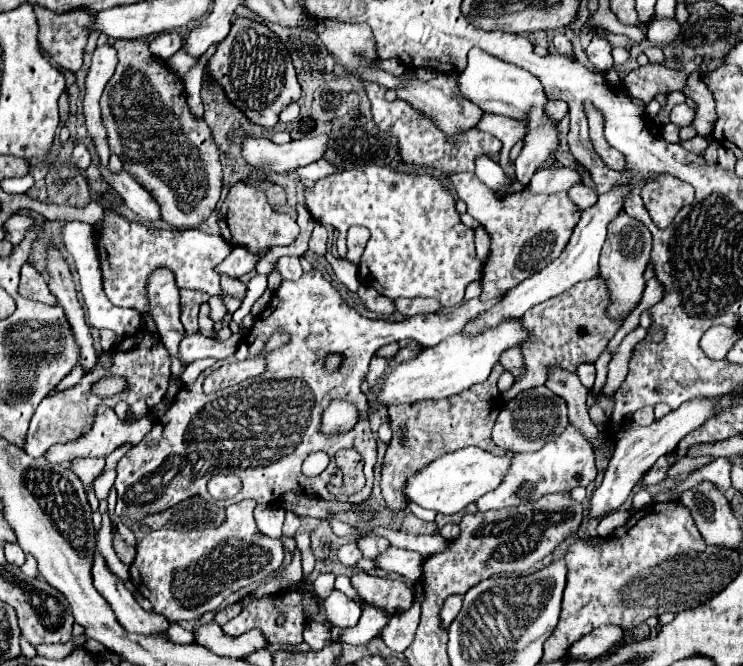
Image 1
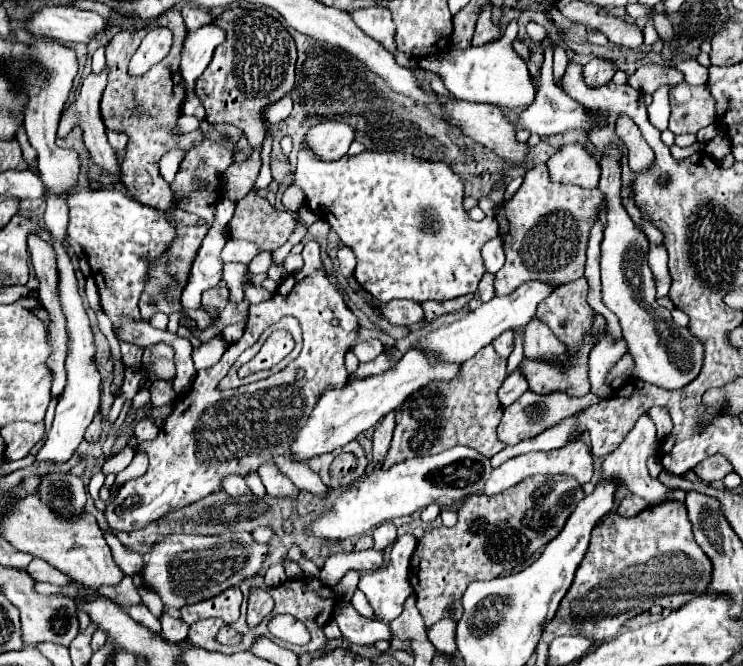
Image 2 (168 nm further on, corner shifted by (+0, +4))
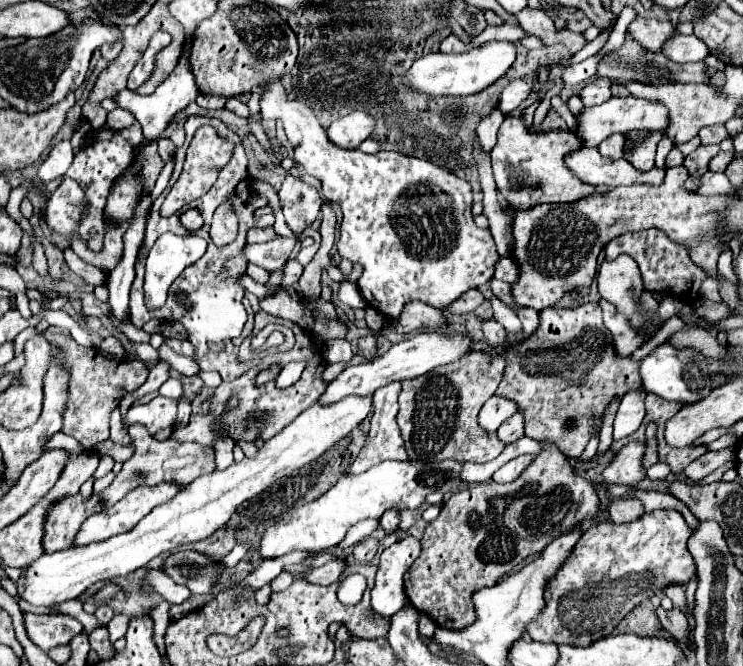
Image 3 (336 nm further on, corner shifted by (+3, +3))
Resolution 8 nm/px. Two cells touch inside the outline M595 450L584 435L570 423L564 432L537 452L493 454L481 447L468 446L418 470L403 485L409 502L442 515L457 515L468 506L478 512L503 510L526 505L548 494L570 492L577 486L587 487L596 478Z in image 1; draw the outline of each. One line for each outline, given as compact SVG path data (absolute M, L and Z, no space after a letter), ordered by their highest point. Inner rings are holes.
M568 423L568 427L556 440L548 442L537 452L514 453L512 465L504 480L498 488L480 497L473 508L478 512L503 510L507 507L517 507L538 501L548 494L569 493L577 486L587 487L597 476L594 454L595 450L584 435Z
M468 446L441 456L426 468L418 470L405 481L403 493L409 502L424 509L432 509L442 515L457 515L467 506L474 506L480 497L498 488L508 474L513 457L514 453L510 451L497 455L481 447Z

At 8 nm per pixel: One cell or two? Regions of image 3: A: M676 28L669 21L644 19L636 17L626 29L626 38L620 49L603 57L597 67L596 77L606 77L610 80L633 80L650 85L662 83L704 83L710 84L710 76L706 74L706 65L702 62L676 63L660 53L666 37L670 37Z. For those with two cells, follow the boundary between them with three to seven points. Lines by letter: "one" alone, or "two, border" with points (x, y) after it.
A: two, border (626, 36), (648, 50), (659, 52)

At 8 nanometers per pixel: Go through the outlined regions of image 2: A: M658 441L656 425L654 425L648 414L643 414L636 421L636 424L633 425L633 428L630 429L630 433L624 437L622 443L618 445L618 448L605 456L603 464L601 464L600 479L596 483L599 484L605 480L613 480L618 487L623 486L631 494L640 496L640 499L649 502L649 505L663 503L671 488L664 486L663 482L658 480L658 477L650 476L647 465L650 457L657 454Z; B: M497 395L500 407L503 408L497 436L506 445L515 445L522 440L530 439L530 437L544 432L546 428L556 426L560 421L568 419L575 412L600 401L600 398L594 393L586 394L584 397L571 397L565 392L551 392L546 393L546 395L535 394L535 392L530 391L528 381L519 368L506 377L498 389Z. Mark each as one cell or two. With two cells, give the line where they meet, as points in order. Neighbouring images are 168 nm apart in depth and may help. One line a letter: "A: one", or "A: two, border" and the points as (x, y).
A: one
B: two, border (529, 389), (509, 406), (503, 408)

